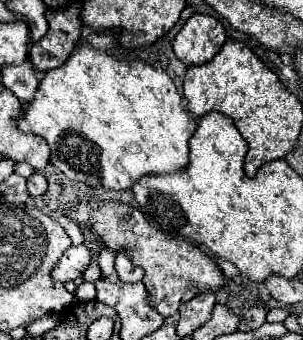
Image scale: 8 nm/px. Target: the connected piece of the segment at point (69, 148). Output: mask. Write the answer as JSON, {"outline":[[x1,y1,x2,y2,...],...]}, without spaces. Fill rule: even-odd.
{"outline":[[77,44,75,52,69,56,69,60,63,66,59,66,55,70,49,70,47,76,41,80,31,106,25,106,23,110,25,110,25,114,23,114,21,122,19,122,19,130,41,136,49,144,49,148,51,148,51,164,59,172,63,172,69,180,77,180,77,182,83,182,83,184,89,184,89,186,113,188,113,190,129,190,143,176,169,174,169,172,183,170,189,164,189,138,193,136,193,132,197,128,197,120,185,108,181,110,181,96,179,96,173,80,167,76,167,72,163,72,163,68,149,66,147,62,141,62,141,60,131,60,131,62,115,60,115,58,91,48,89,44]]}

